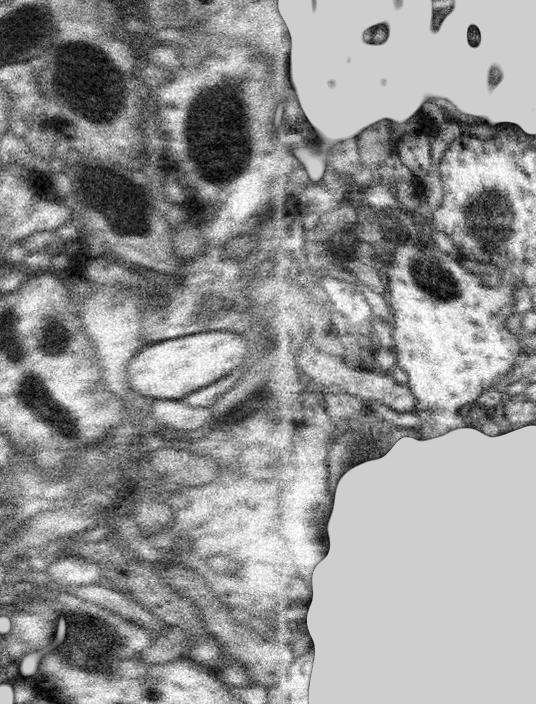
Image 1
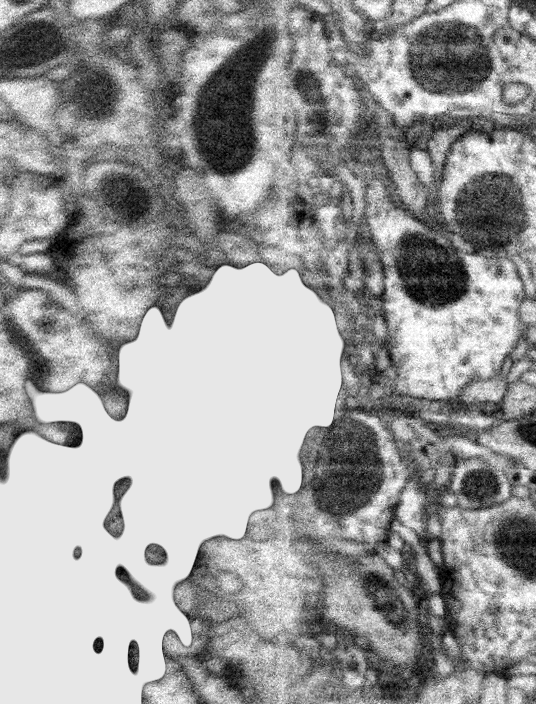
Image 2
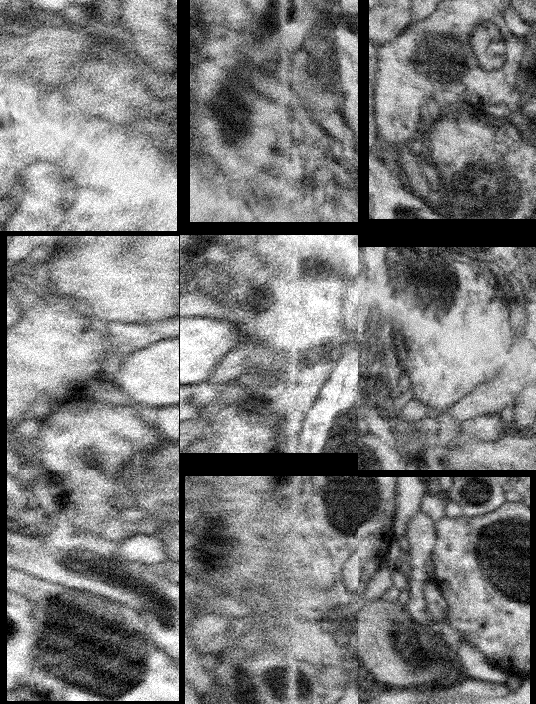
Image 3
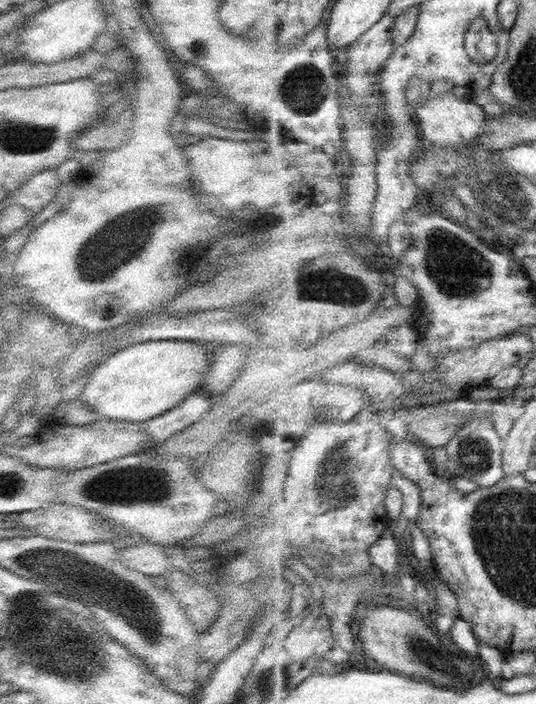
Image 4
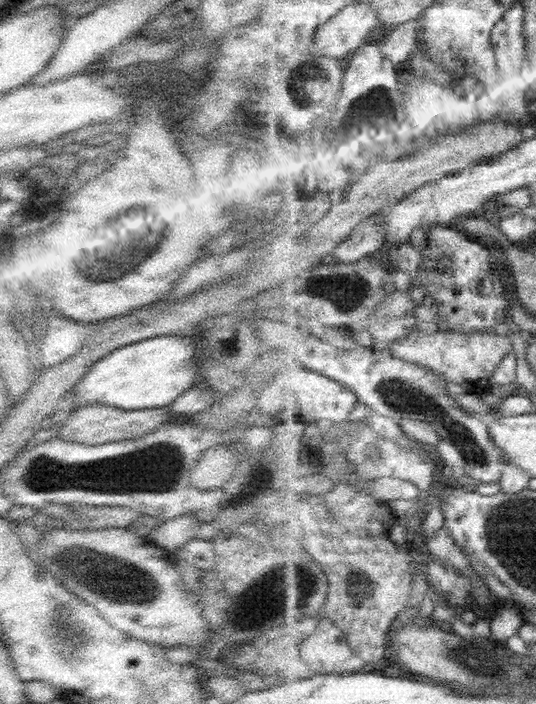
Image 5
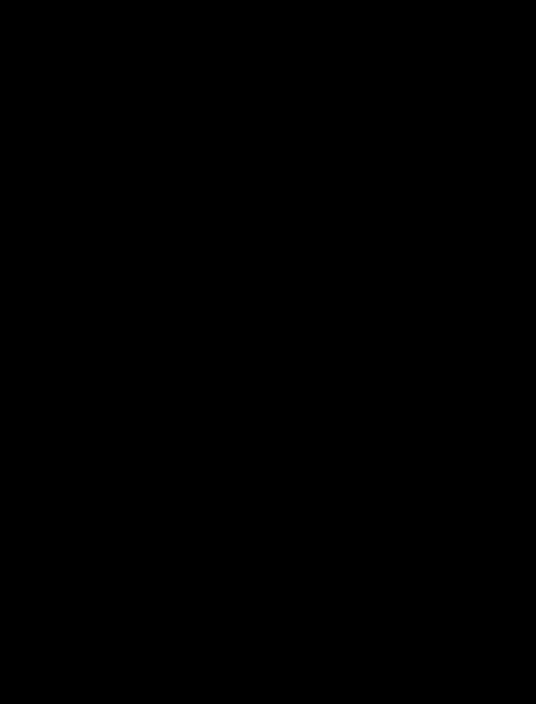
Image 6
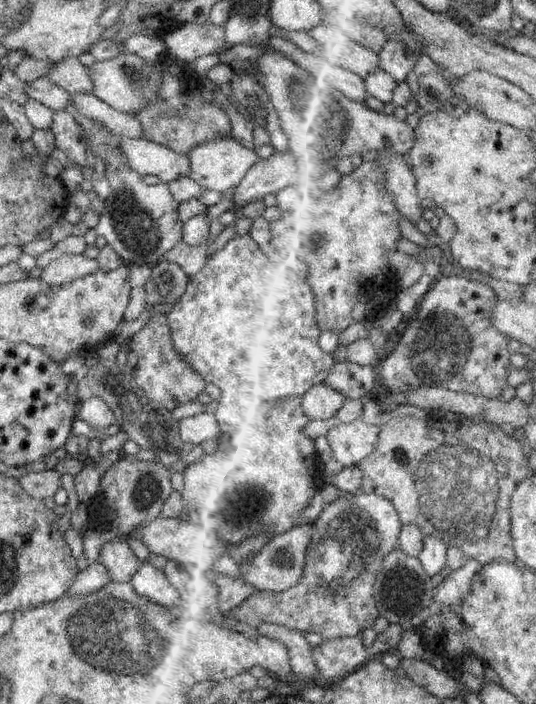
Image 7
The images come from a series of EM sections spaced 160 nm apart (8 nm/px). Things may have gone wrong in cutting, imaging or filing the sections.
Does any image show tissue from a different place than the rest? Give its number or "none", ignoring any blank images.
7

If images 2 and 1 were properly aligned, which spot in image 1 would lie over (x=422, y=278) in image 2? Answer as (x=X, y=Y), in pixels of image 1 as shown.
(x=424, y=277)

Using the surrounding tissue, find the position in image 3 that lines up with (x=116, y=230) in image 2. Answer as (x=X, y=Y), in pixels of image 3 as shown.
(x=125, y=226)

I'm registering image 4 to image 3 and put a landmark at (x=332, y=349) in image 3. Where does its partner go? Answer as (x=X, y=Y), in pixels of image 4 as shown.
(x=325, y=367)

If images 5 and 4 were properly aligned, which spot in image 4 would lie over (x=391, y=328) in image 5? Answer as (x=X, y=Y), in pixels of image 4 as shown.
(x=400, y=329)

